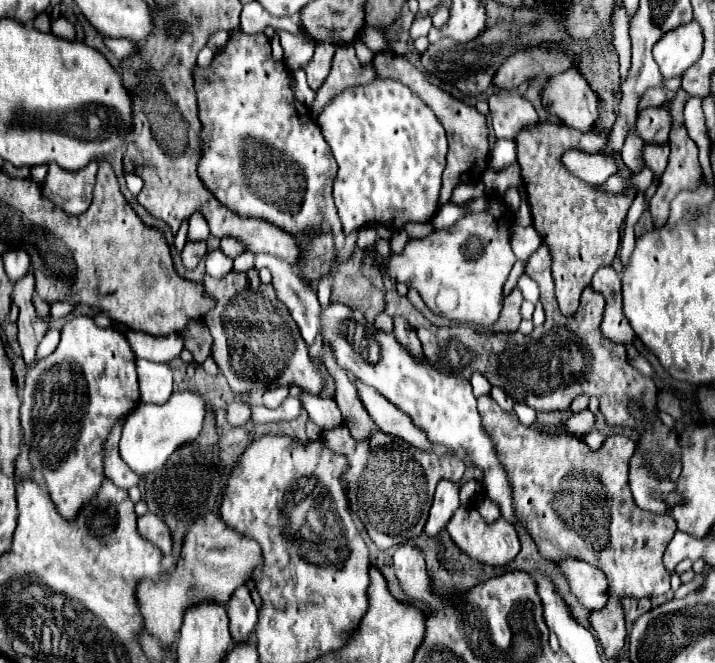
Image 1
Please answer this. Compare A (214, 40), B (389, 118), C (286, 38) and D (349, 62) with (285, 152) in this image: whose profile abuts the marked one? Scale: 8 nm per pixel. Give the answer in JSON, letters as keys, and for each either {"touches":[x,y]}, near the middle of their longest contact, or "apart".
{"A":{"touches":[224,45]},"B":{"touches":[334,177]},"C":{"touches":[286,65]},"D":{"touches":[311,116]}}

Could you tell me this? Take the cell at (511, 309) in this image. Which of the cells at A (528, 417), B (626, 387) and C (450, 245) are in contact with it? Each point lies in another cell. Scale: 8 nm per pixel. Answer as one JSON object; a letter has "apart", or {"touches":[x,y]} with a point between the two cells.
{"A":"apart","B":{"touches":[503,331]},"C":{"touches":[499,315]}}

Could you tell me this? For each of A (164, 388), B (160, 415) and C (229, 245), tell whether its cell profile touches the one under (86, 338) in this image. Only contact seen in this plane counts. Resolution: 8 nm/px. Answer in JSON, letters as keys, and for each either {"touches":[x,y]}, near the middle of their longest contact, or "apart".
{"A":{"touches":[137,380]},"B":{"touches":[132,411]},"C":"apart"}

